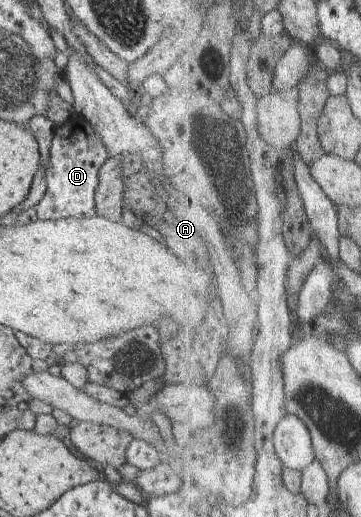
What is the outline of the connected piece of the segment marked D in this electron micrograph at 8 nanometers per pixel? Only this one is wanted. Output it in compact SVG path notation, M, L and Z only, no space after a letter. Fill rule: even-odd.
M72 113L61 125L54 126L49 165L45 170L47 190L36 206L38 220L93 218L97 215L95 191L99 169L110 159L98 131L82 115Z

